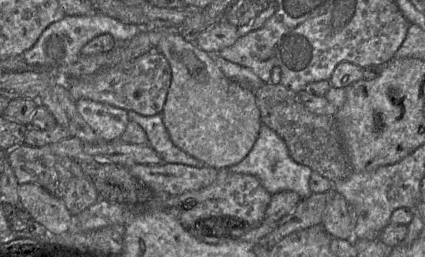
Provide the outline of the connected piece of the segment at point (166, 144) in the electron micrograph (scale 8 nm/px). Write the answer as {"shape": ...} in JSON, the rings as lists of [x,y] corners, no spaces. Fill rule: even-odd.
{"shape":[[[128,111],[129,120],[137,122],[146,132],[148,144],[159,154],[165,163],[178,163],[193,167],[203,167],[204,163],[174,145],[164,125],[161,114],[141,115]]]}

